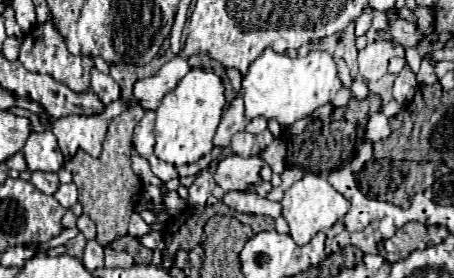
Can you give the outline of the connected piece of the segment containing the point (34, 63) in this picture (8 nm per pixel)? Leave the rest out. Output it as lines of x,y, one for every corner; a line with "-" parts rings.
46,21
42,25
38,25
36,29
32,29
20,47
20,63
28,69
28,71
36,71
36,73
48,73
52,75
56,81
68,85
72,91
86,91
90,84
90,70
94,67
93,58
83,55
72,55
66,45
62,35
54,29
52,21

